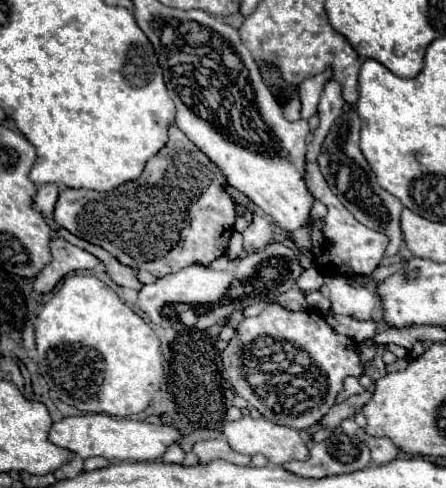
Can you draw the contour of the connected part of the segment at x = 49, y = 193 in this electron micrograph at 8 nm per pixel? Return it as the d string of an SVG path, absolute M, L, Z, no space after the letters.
M41 185L41 187L37 187L37 191L33 195L33 207L35 207L35 211L39 211L43 215L53 213L57 197L59 197L57 185Z

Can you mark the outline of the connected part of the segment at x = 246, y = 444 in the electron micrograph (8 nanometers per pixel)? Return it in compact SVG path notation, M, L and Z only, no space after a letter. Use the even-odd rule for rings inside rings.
M241 417L239 421L229 421L223 425L223 435L225 439L229 441L229 445L243 453L243 455L265 455L269 459L269 463L273 465L283 465L291 459L301 459L305 461L309 457L309 447L305 445L305 441L301 439L299 431L297 429L291 429L291 427L283 427L283 425L277 425L277 423L271 423L267 421L265 417L261 419L251 419L251 417Z

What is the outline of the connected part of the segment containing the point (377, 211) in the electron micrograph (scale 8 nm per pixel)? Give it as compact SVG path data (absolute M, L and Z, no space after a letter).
M349 109L341 117L337 117L329 135L325 137L325 143L321 147L321 155L317 157L319 169L325 175L331 191L355 215L355 219L359 223L363 223L365 227L371 227L375 231L383 231L389 237L391 243L389 243L387 251L393 251L393 255L395 255L399 251L399 245L401 245L399 215L401 215L403 205L397 197L387 193L375 181L375 175L373 175L367 159L363 157L361 149L359 149L359 127L361 127L361 119L359 119L357 109Z

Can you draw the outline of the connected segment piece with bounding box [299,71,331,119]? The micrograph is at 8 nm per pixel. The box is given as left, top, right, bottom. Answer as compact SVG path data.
M325 71L317 77L311 77L299 85L299 101L301 101L301 117L309 119L311 115L317 113L317 103L319 95L325 87L325 81L331 77L331 71Z

